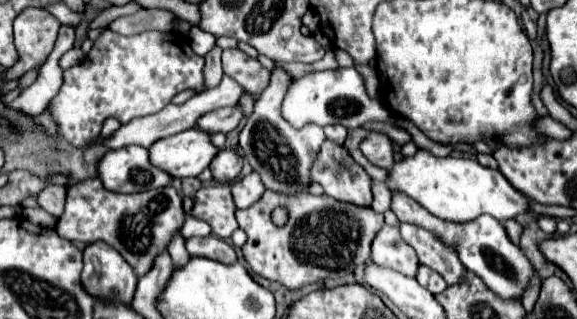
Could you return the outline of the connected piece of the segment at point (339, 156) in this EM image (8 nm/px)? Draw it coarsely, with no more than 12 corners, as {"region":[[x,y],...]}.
{"region":[[326,139],[310,167],[324,193],[370,205],[370,177]]}

